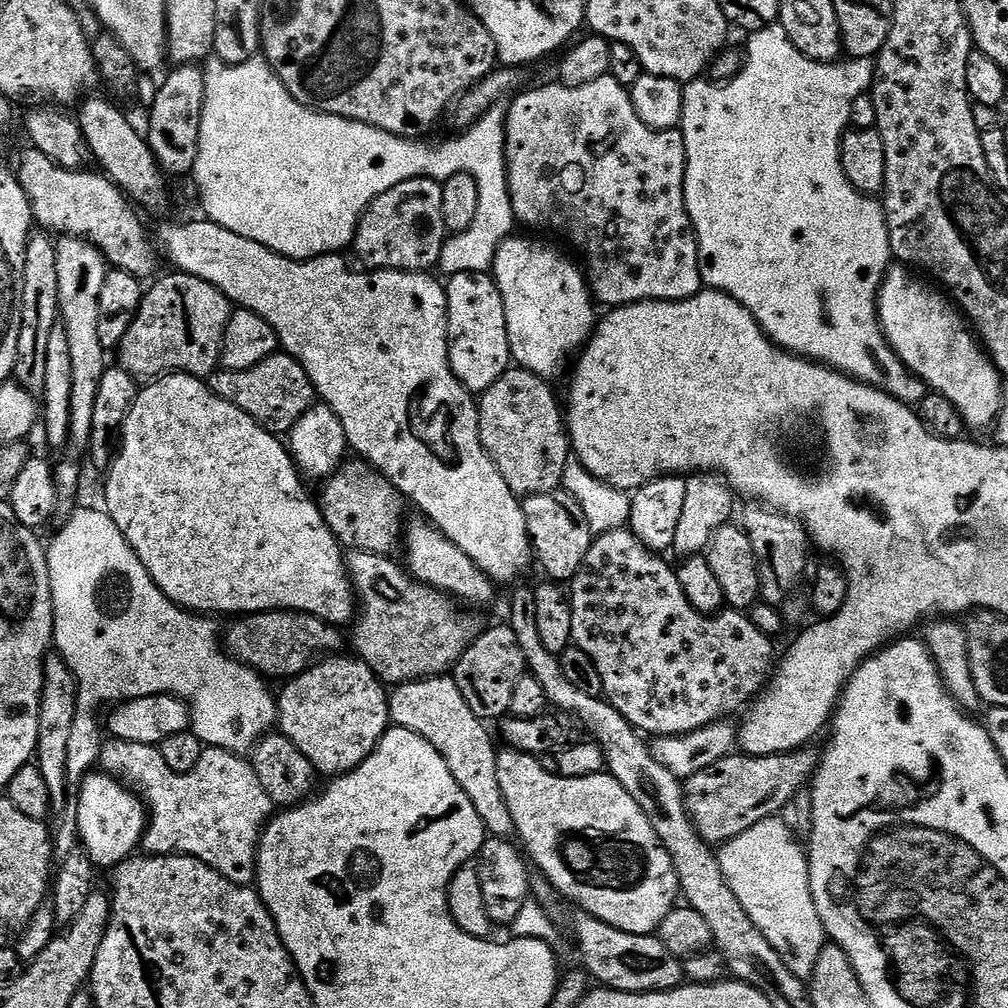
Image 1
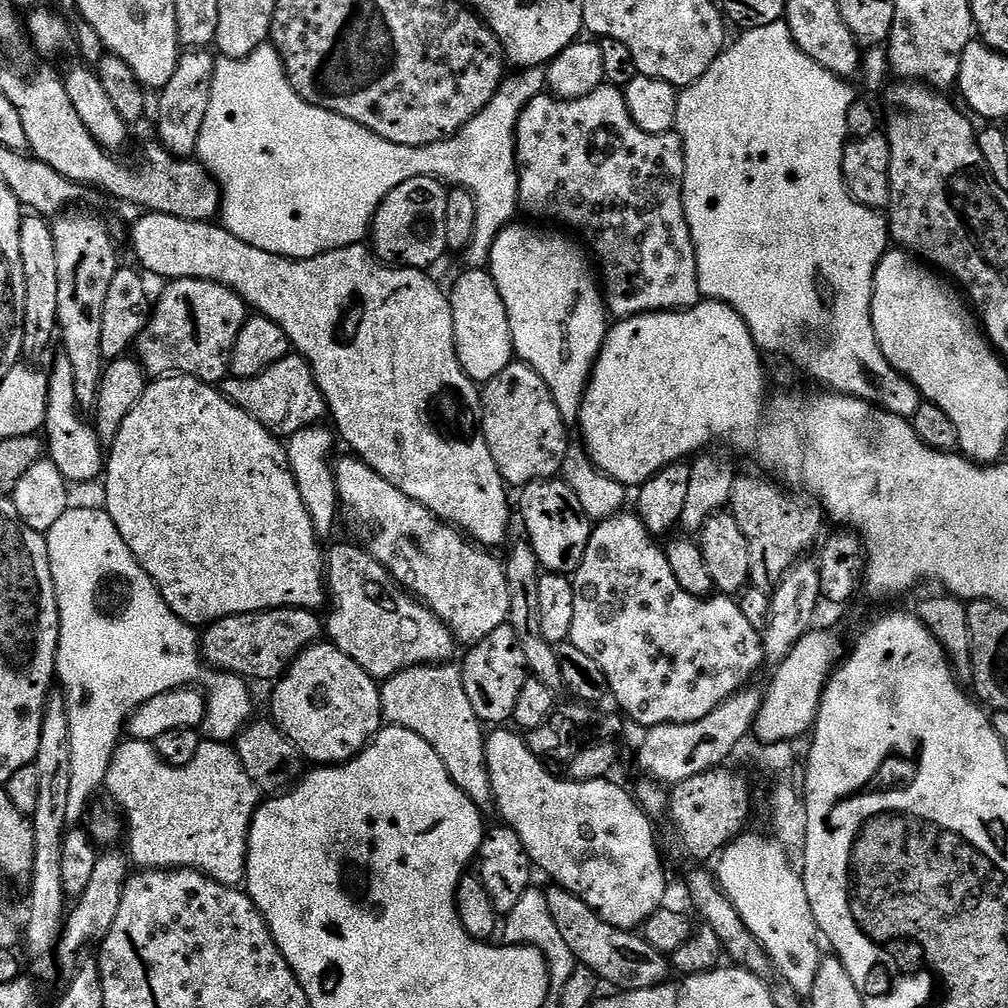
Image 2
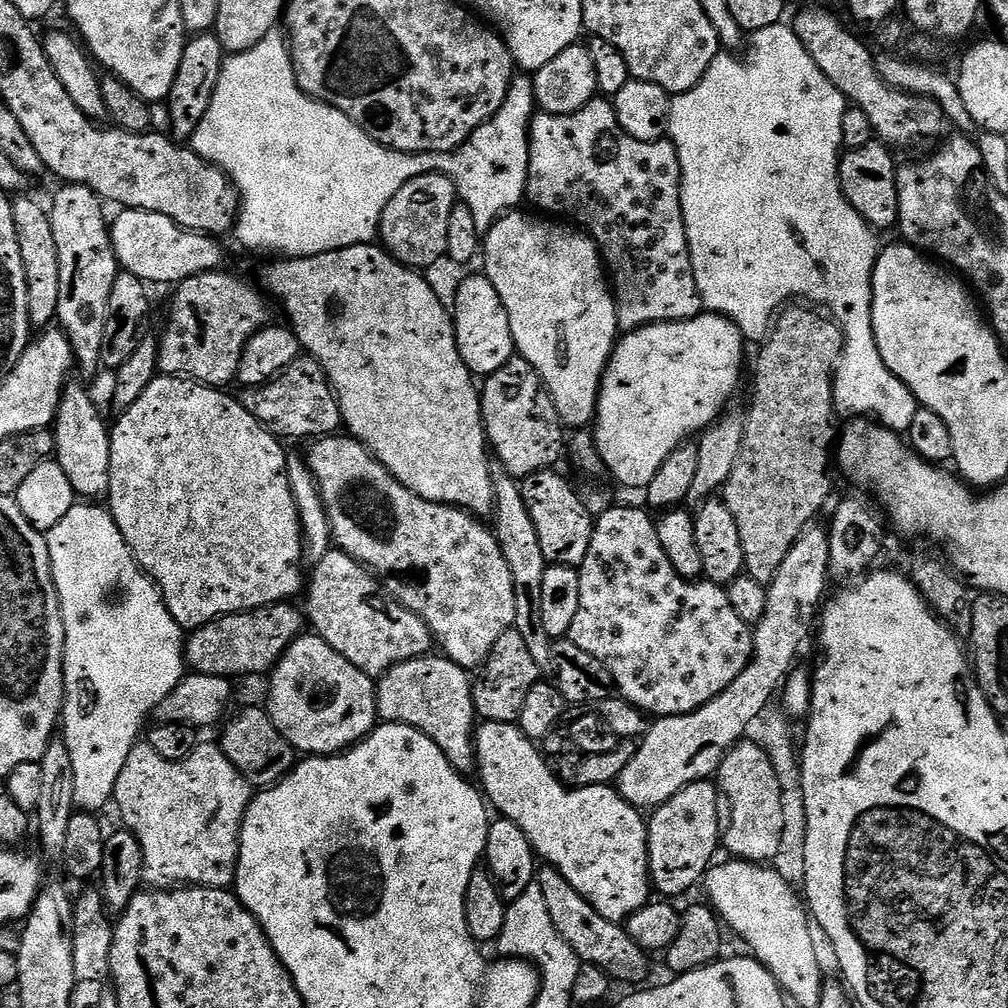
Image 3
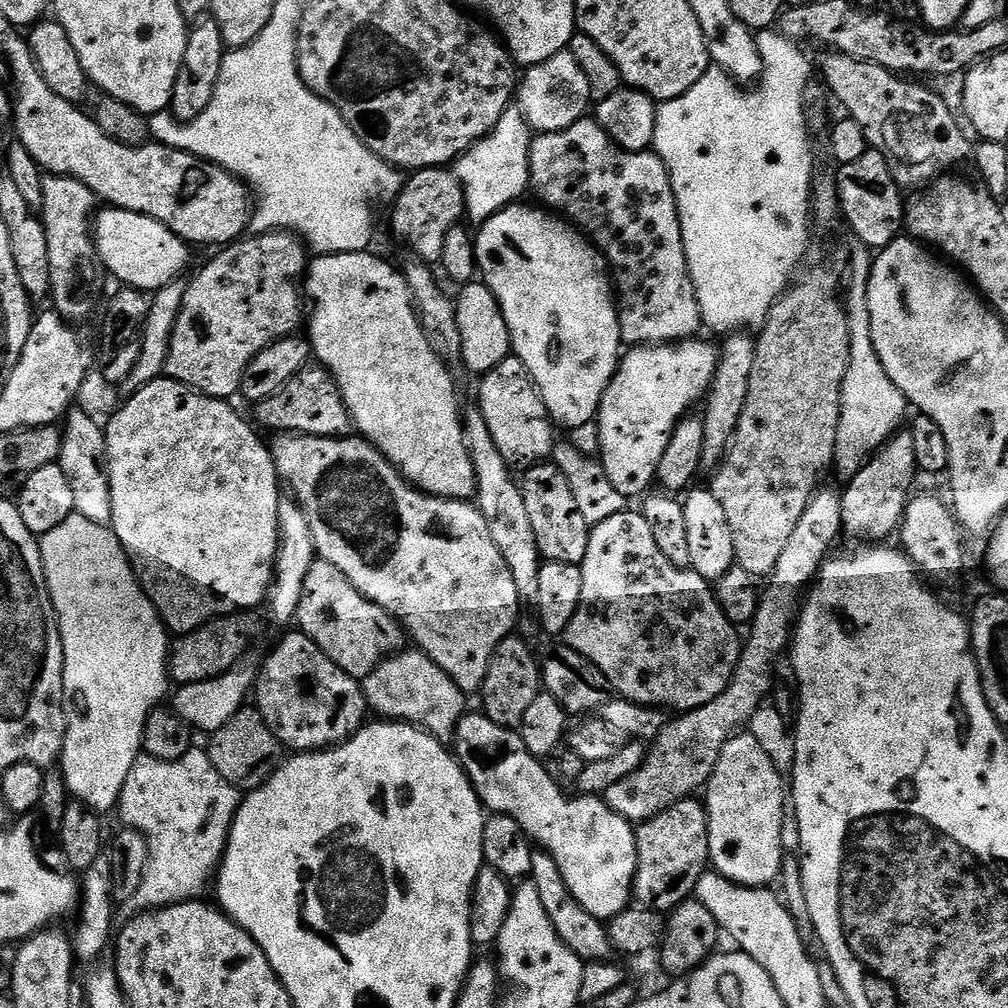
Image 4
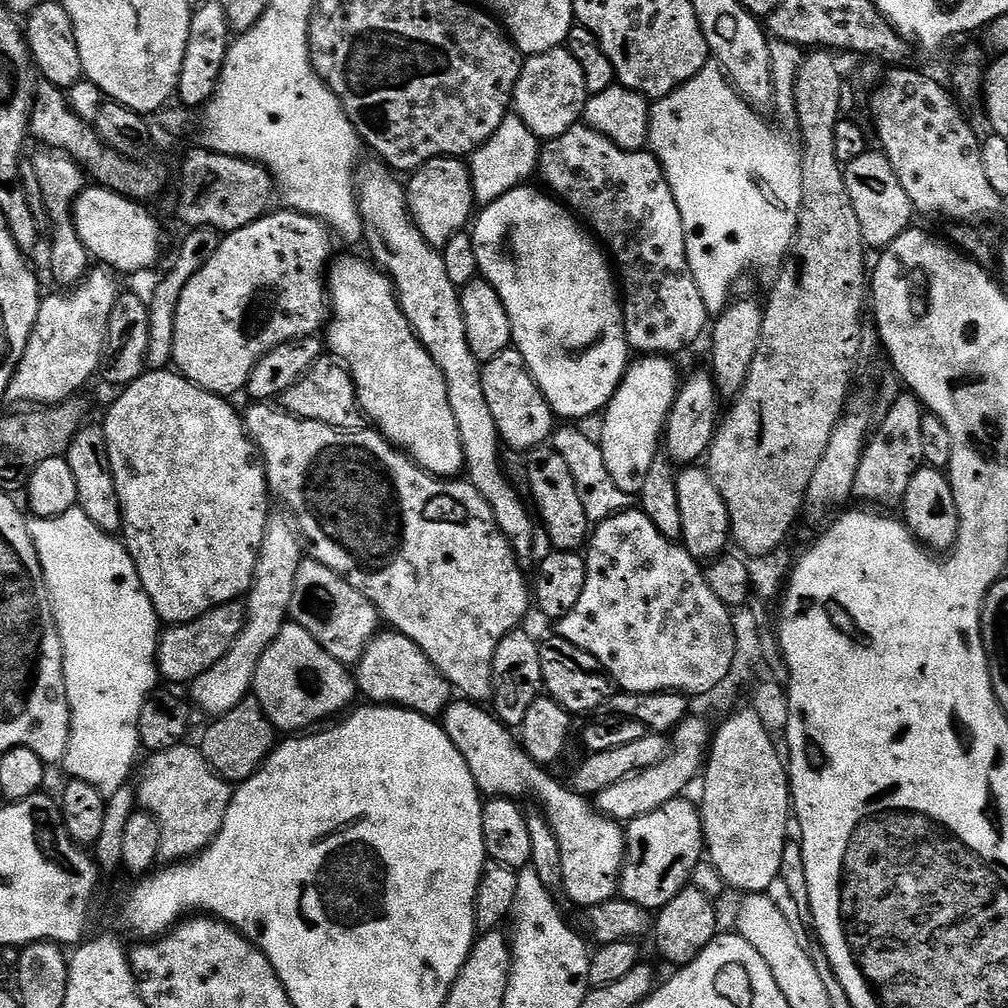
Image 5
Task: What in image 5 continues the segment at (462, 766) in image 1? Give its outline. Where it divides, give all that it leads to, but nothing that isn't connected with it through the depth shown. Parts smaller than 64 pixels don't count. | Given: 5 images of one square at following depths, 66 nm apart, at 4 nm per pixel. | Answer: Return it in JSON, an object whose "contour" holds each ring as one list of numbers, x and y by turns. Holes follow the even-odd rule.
{"contour":[[395,630,381,631,369,642,359,664,355,665,354,679,359,695,368,699,365,701,376,706,408,708,429,718,439,717,454,696,452,685,428,655,413,640]]}

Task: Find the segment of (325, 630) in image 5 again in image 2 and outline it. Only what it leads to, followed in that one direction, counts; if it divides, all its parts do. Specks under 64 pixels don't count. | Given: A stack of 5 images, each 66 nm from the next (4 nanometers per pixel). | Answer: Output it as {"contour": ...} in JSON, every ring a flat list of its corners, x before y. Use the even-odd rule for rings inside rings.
{"contour":[[336,544,332,549,327,549,326,592,330,597,328,620,326,616,327,639,338,650,342,650,342,654,354,658,354,662,358,662,358,666,362,666,362,670,366,670,366,674,370,674,377,682,389,680,394,674,420,664,447,664,458,649,458,641,452,631,415,596,405,592,363,547]]}

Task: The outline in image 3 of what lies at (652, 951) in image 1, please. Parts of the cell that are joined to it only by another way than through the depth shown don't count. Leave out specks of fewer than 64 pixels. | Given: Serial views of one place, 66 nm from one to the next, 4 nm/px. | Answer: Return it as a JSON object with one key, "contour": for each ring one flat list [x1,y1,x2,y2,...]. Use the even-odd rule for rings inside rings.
{"contour":[[551,866,541,867,538,872,538,883,542,888,543,899,546,901,547,911,550,913,555,929,565,939,566,945,573,948,578,959,583,963,598,966,607,976,611,976,613,981,620,983,621,980,624,984,636,984,632,986,640,986,645,983,643,980,648,976,649,953,631,940,624,926,617,921,602,918,602,914,598,914,598,910,594,910,594,906,590,906,590,902,583,900,574,890,574,886,570,886,570,882,566,882,566,878,562,878,558,869]]}

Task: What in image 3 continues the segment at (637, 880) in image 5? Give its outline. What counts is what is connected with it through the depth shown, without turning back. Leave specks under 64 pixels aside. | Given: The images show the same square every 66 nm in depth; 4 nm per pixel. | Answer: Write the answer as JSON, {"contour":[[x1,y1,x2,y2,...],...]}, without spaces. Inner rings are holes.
{"contour":[[711,779,699,780,674,794,659,808,655,809,647,817,648,826,648,874,650,884,653,889,661,892,664,898,670,896,680,896,683,892,688,892,692,887,699,885,703,881,704,873,713,867,714,859,712,855,722,844,722,821,720,822,720,808,716,805,718,800,718,788]]}

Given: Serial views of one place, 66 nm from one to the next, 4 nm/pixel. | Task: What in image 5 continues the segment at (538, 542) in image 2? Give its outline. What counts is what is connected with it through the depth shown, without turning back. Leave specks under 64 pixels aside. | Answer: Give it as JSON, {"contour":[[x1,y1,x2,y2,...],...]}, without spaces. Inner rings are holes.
{"contour":[[550,446,533,448,527,453,526,460,529,460,528,488,532,491,531,503,538,513,543,535,544,532,548,535,551,547,557,552,583,549,590,536,590,525,586,518,586,509,578,498,578,486,574,486,574,478,570,475,565,460]]}

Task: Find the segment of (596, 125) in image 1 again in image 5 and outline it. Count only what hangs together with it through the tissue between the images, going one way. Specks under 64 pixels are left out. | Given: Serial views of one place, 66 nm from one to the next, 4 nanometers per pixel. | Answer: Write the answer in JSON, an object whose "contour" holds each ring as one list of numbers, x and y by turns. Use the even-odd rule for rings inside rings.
{"contour":[[577,122,570,130,566,130,566,134,554,137,541,147,538,172,539,175,544,175,545,182,549,184,547,187,551,189,577,217,582,218,583,223,599,237,603,247,610,253,611,259,615,261,617,265,619,265,618,263,621,264,621,268,618,268,618,276,622,281,624,329,628,335,629,349,631,349,633,353,640,352,636,354,668,358,673,355,671,352,680,352,683,348,690,347,703,332,705,335,706,329,710,324,710,313,706,310,706,306,702,302,702,294,698,294,698,286,694,282,694,274,690,270,690,262,686,258,686,234,682,226,682,214,678,214,678,202,674,202,674,194,670,190,668,179,664,177,664,172,661,170,660,164,657,162,655,156,652,155,651,151,641,150,638,152,627,152,624,148,619,148,615,142,610,138,606,138,602,133,594,131,593,128,588,127,588,125,583,122]]}

